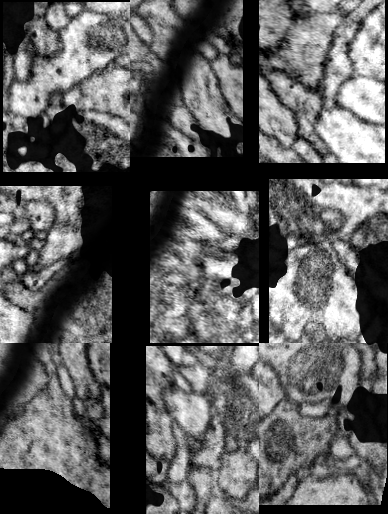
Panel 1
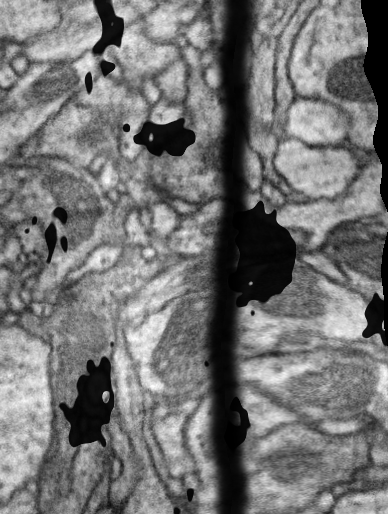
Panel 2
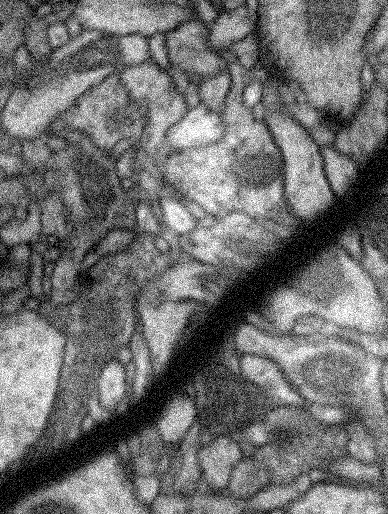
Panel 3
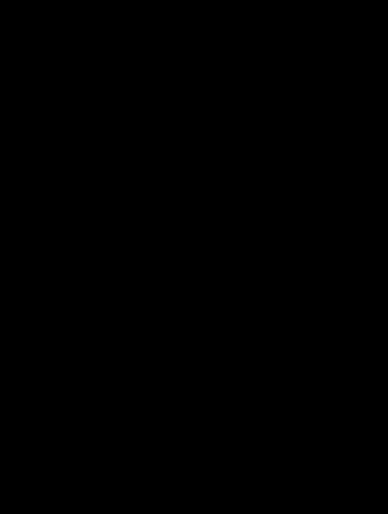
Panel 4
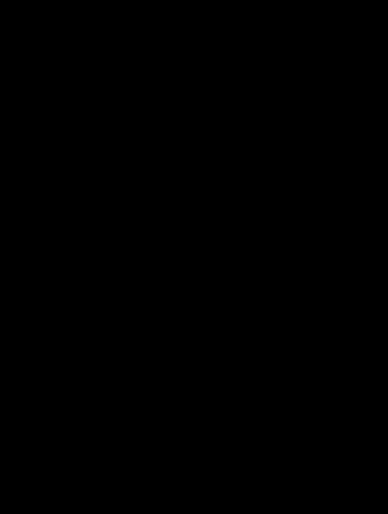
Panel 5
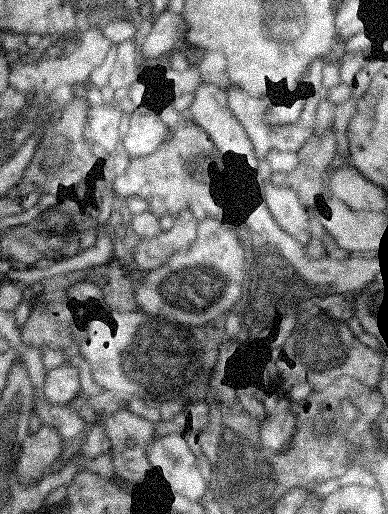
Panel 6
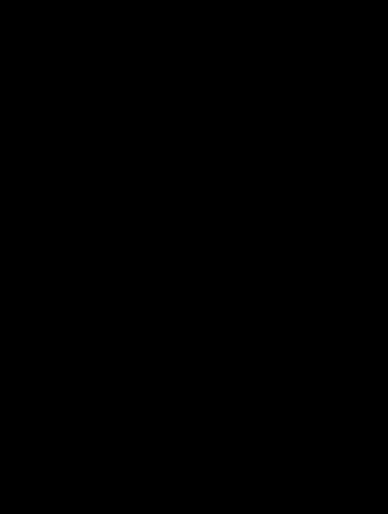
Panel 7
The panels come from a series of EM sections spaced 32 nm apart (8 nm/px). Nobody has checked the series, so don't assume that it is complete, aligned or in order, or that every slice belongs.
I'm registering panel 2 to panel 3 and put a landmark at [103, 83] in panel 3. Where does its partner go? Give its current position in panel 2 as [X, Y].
[63, 110]

